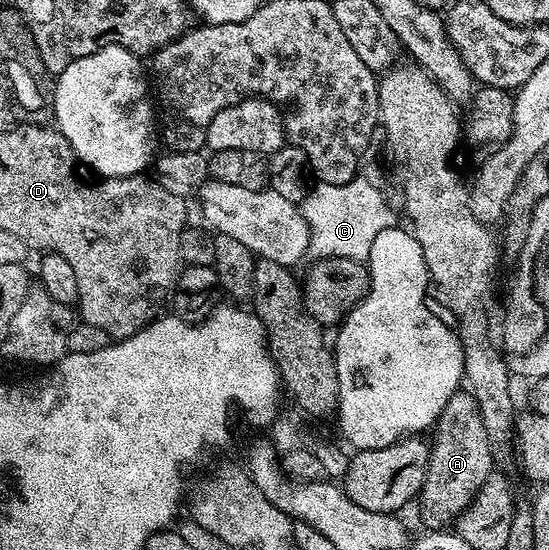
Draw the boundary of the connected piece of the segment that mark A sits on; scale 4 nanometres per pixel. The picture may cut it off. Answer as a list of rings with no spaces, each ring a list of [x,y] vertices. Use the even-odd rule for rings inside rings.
[[[460,392],[454,394],[445,404],[441,416],[435,421],[433,435],[435,442],[430,447],[427,478],[420,488],[417,505],[423,509],[423,522],[426,529],[439,532],[450,527],[455,519],[469,508],[469,504],[477,496],[481,484],[493,473],[496,458],[491,454],[489,436],[485,432],[485,420],[481,420],[481,412],[474,394]]]

